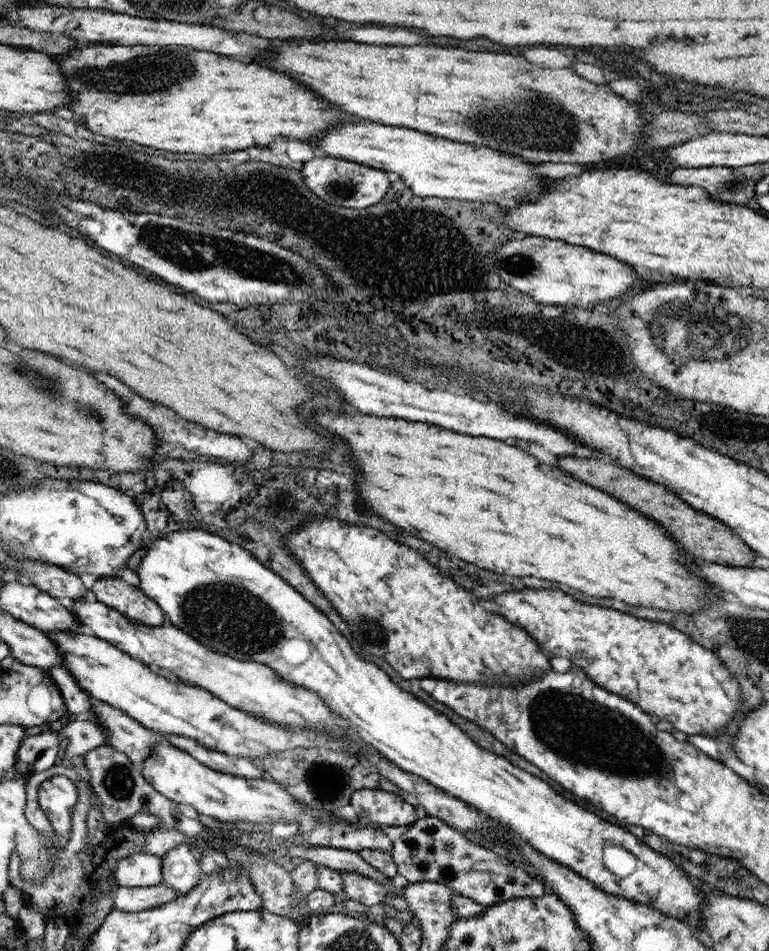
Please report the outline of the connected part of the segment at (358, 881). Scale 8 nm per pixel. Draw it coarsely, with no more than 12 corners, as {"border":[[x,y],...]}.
{"border":[[340,871],[342,897],[368,906],[388,890],[374,879]]}

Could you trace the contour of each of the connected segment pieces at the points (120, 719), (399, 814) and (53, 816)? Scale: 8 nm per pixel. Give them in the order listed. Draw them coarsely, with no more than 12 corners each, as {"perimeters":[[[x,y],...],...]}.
{"perimeters":[[[94,699],[108,744],[140,767],[163,734]],[[372,788],[352,793],[364,822],[404,826],[418,820],[397,793]],[[52,776],[40,784],[38,802],[56,839],[68,839],[74,782]]]}

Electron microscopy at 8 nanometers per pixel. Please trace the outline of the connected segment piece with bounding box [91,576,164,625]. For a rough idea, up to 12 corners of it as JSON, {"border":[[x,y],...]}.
{"border":[[102,576],[97,601],[133,621],[160,625],[161,605],[122,578]]}

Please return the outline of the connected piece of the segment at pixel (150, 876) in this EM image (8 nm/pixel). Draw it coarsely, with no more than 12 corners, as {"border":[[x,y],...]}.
{"border":[[134,853],[120,859],[115,882],[151,887],[164,878],[159,856]]}

